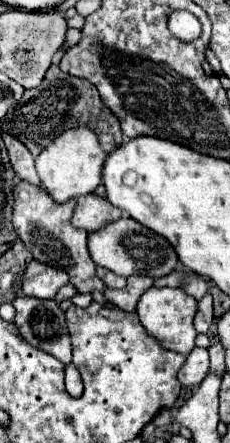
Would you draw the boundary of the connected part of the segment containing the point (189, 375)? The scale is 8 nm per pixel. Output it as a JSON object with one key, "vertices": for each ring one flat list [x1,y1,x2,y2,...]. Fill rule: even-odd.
{"vertices":[[195,347,187,355,187,361,181,367,181,371,179,371,179,381,185,387,195,387,195,385,199,385,205,379,207,373,209,373,209,355,207,355,207,349]]}

